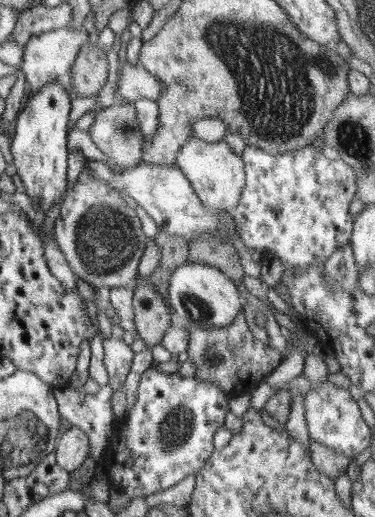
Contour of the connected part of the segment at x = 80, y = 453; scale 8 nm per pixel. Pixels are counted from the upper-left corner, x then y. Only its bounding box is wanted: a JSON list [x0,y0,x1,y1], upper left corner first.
[55,426,89,473]

